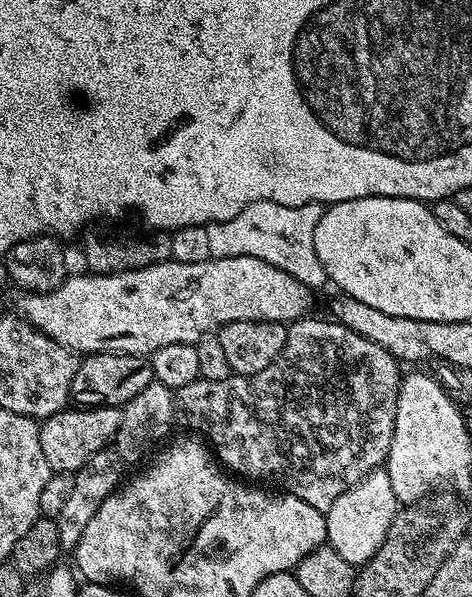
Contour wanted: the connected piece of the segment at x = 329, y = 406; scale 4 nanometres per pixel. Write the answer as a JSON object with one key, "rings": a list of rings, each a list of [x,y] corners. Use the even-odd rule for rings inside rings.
{"rings":[[[301,319],[288,325],[286,347],[282,347],[278,359],[274,359],[266,371],[258,371],[258,375],[233,375],[221,381],[201,379],[177,389],[153,380],[151,385],[138,391],[138,395],[134,395],[134,399],[120,409],[118,431],[108,445],[90,455],[86,464],[72,474],[74,488],[70,490],[62,511],[58,511],[54,519],[61,546],[75,547],[79,543],[82,531],[86,531],[90,519],[94,519],[98,507],[102,507],[109,495],[115,493],[133,472],[136,445],[148,445],[166,436],[175,425],[185,425],[188,431],[197,434],[205,433],[200,435],[206,438],[225,470],[256,483],[269,481],[272,484],[269,486],[294,495],[302,499],[302,503],[310,503],[310,507],[321,511],[327,511],[334,499],[342,495],[342,491],[354,487],[354,483],[381,468],[387,462],[390,439],[394,435],[396,404],[402,380],[401,362],[390,355],[390,351],[378,347],[378,343],[370,343],[370,339],[334,320],[308,320],[312,319]]]}

